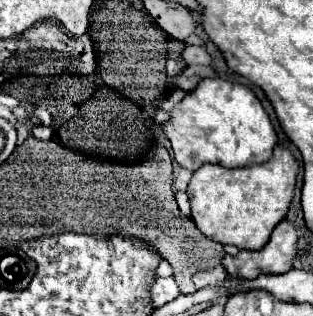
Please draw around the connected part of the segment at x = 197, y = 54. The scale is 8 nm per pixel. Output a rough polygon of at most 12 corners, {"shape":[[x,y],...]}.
{"shape":[[185,47],[183,59],[189,65],[209,65],[205,47]]}

